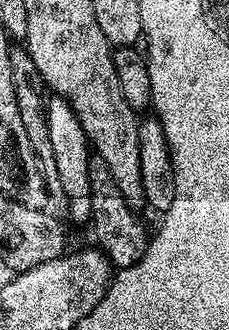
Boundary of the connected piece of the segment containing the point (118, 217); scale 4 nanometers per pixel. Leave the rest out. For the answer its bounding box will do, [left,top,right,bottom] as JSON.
[88,155,150,269]

